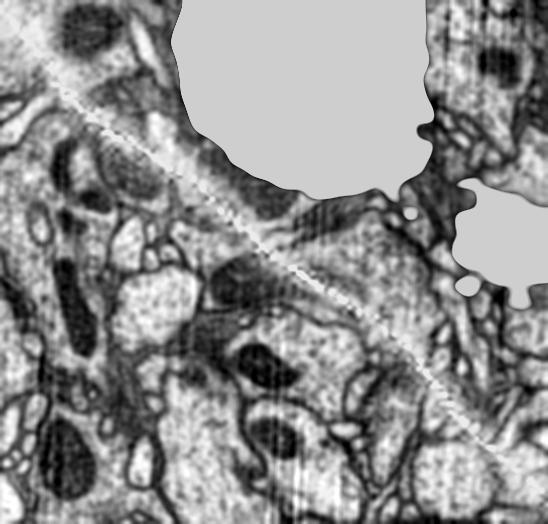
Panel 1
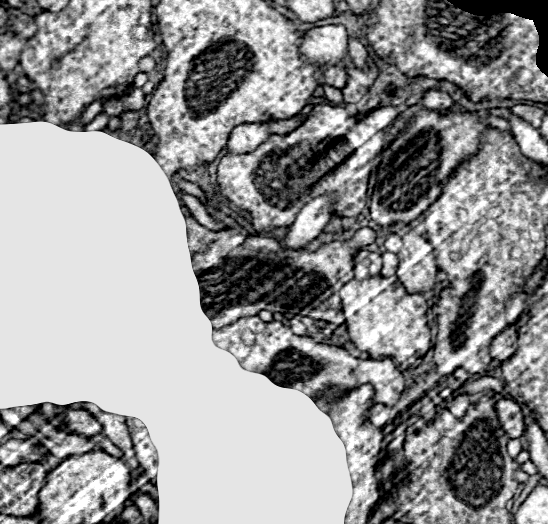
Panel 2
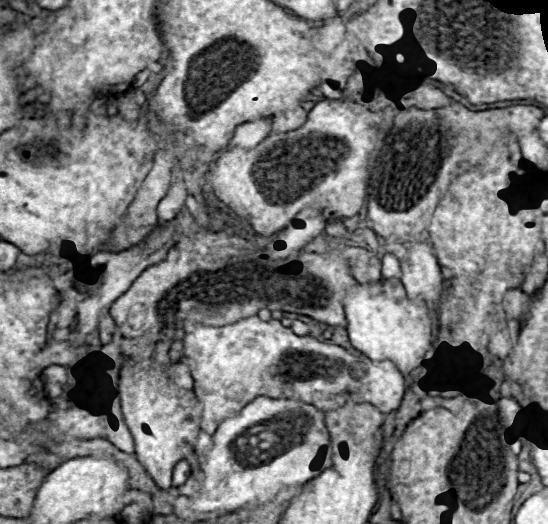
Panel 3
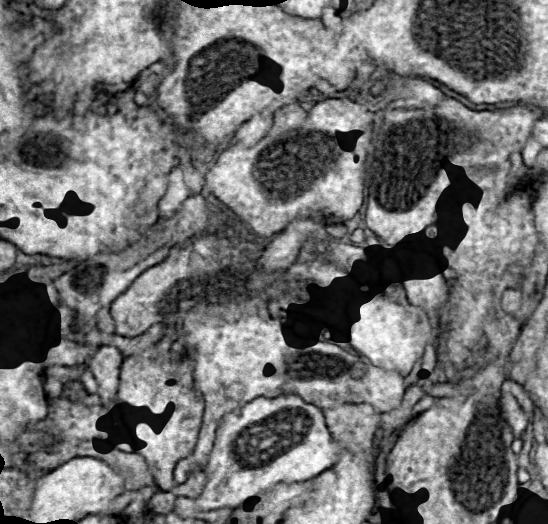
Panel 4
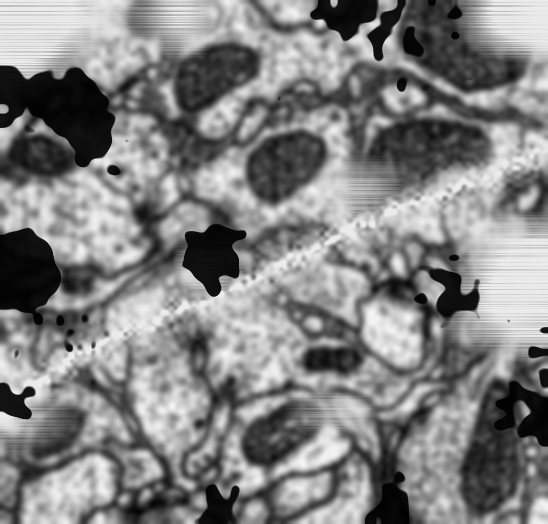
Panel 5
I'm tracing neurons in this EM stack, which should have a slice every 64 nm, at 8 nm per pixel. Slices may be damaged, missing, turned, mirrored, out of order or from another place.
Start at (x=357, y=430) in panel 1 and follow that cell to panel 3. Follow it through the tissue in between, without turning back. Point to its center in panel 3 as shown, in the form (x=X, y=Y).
(x=204, y=442)

